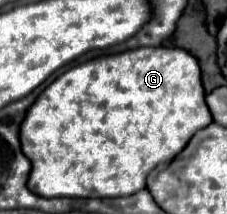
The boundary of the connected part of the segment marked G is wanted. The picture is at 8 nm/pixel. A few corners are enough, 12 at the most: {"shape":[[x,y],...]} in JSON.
{"shape":[[179,47],[59,75],[19,129],[41,197],[127,197],[209,125]]}

